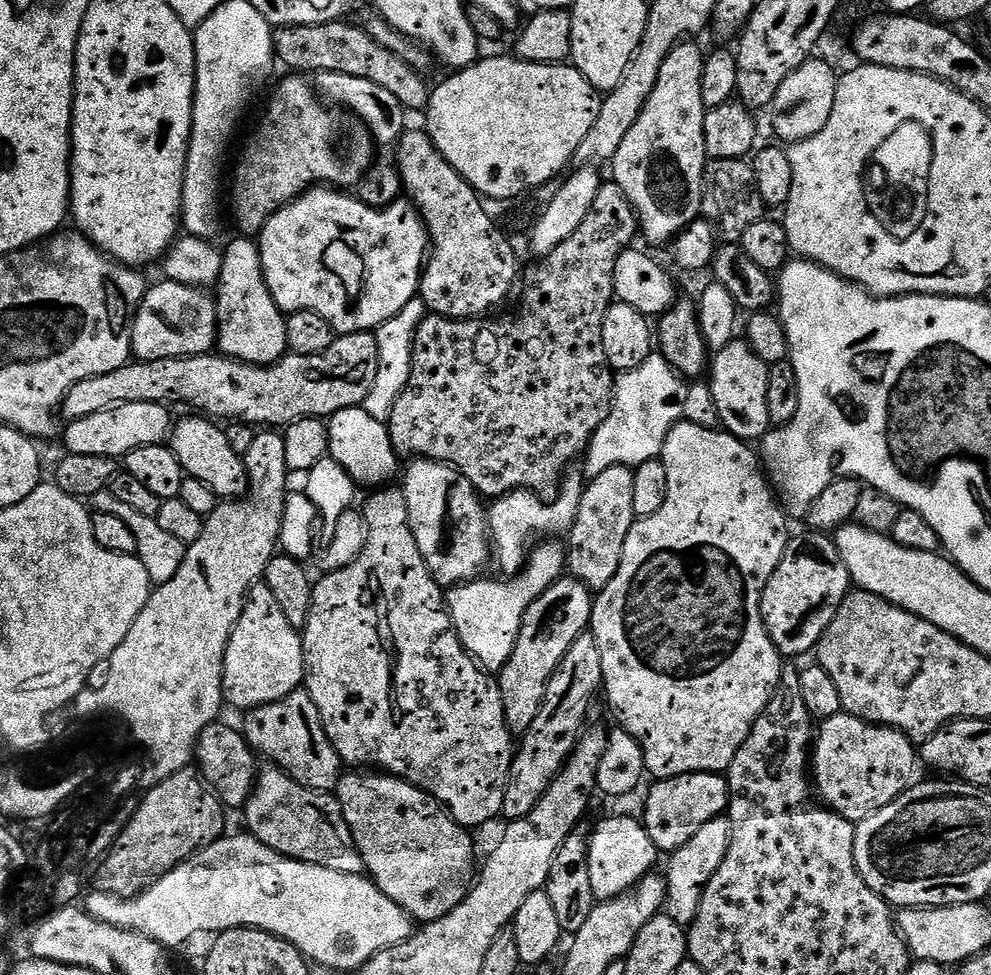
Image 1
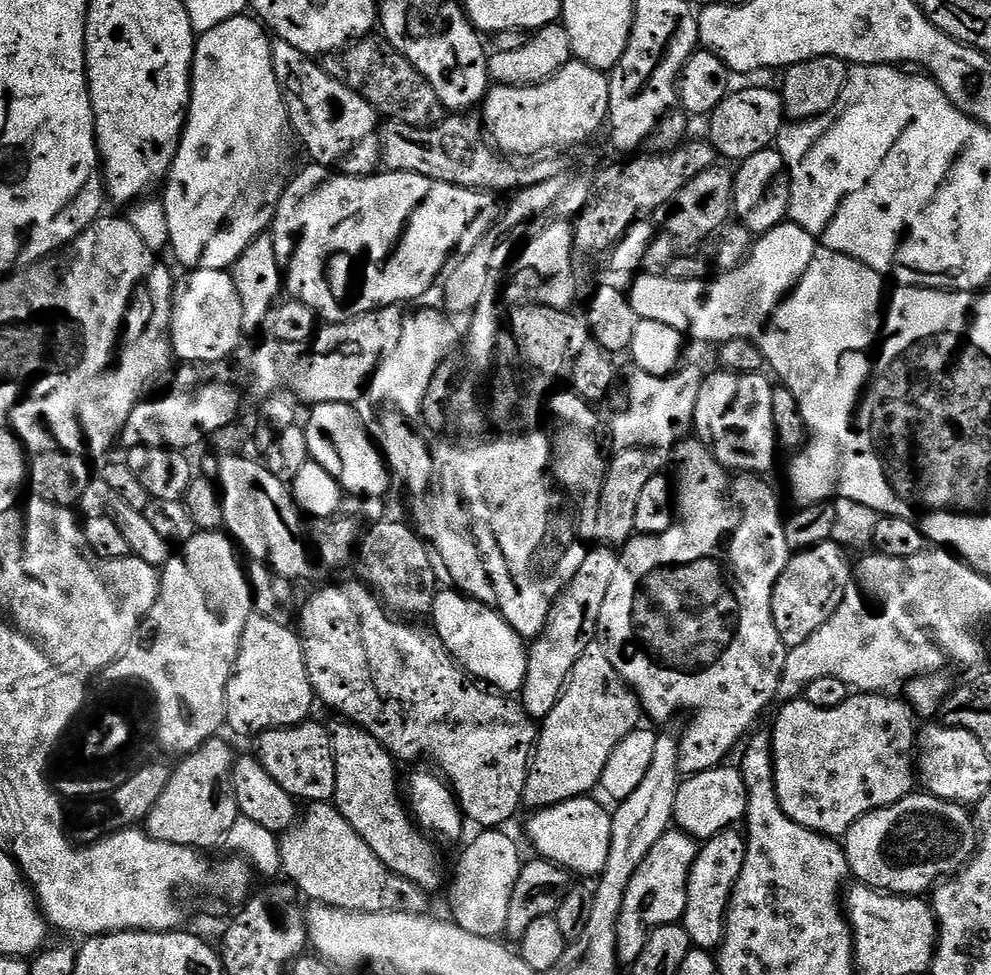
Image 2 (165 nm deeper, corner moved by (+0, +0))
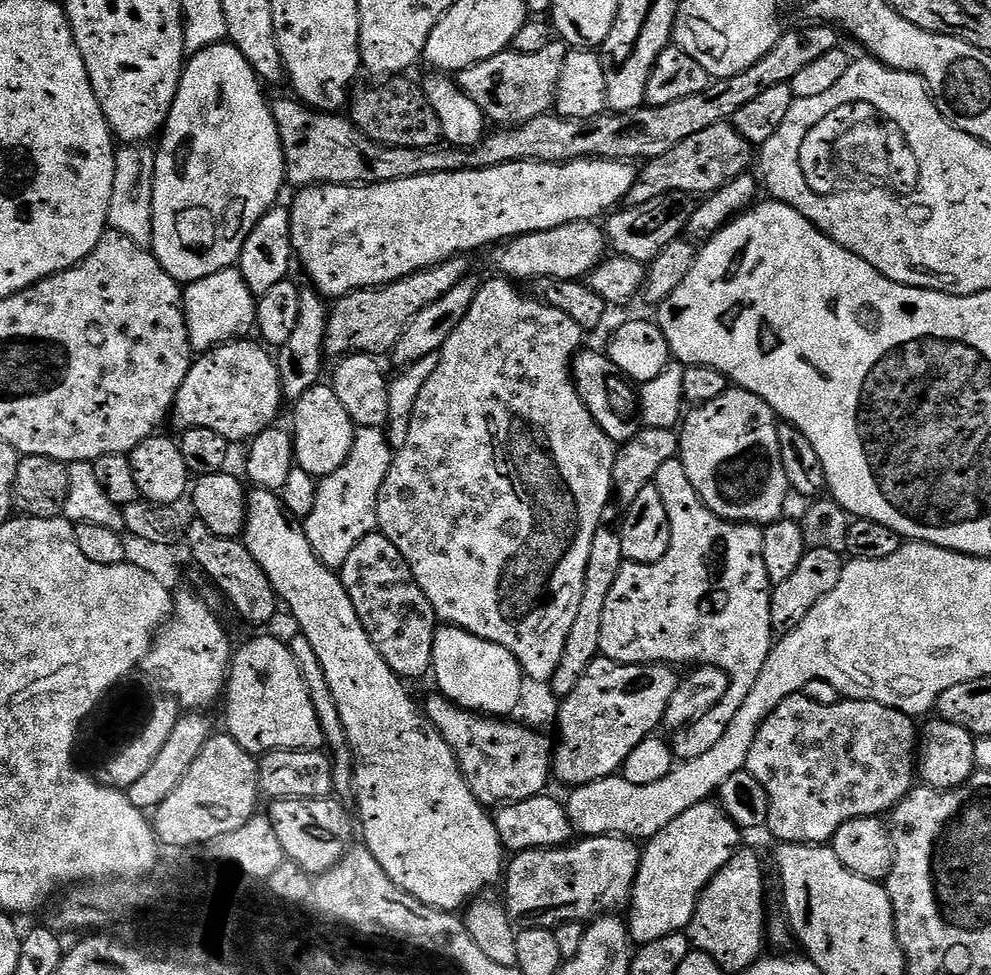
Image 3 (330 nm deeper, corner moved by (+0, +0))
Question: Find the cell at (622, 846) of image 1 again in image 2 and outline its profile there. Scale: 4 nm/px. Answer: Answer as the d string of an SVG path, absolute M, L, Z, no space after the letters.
M591 795L579 796L573 800L567 800L561 804L555 804L549 808L541 808L533 811L528 820L528 840L537 857L541 860L549 860L557 864L569 874L577 872L580 876L599 877L602 870L606 870L606 862L610 854L610 830L612 829L612 812L604 809L598 801L592 800Z

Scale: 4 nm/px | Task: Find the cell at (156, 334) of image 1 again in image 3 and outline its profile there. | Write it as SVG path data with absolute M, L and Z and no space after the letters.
M239 267L196 280L183 289L183 294L186 330L193 353L203 354L231 340L243 340L255 329L257 297L253 296L250 286L246 286L246 278L242 278Z

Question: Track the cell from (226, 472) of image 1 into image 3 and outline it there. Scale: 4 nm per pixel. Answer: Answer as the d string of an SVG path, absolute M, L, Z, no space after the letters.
M253 487L249 491L248 520L244 524L242 539L250 550L250 554L254 554L254 562L258 562L258 566L262 566L262 570L266 570L266 578L270 578L283 607L285 604L292 611L292 616L296 619L297 626L300 627L297 628L299 635L304 636L306 642L310 642L310 646L314 646L314 654L318 654L318 662L322 662L322 674L326 674L326 682L330 685L330 694L334 694L338 714L342 714L344 737L348 740L348 747L354 757L354 797L356 796L356 804L360 807L358 828L359 831L360 828L364 831L363 847L368 848L370 854L374 854L378 866L382 866L382 870L386 870L386 874L390 874L390 882L394 882L394 886L406 890L406 894L418 898L418 902L422 902L426 906L434 906L453 914L459 913L465 905L476 900L483 893L480 892L483 888L488 888L491 884L499 885L505 875L506 849L498 838L495 819L490 815L489 809L474 798L474 794L462 774L460 764L456 761L456 755L450 750L448 743L444 741L442 733L432 725L431 720L422 711L421 705L419 708L412 701L412 696L408 693L409 685L398 674L394 674L394 670L390 670L390 666L386 666L386 658L382 658L382 654L378 654L374 642L370 642L370 634L366 634L362 622L358 622L358 610L354 610L354 602L350 602L350 594L346 594L344 583L340 581L339 575L317 558L310 546L310 538L306 538L303 523L289 512L283 499L277 493L257 487Z

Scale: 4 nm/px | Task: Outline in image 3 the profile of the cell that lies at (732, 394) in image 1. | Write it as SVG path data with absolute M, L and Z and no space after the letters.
M730 386L710 402L695 405L691 411L683 417L678 432L678 458L686 470L686 478L690 478L690 486L694 486L704 505L734 524L767 526L781 519L785 515L784 507L788 504L790 489L786 470L782 467L782 450L778 450L776 411L762 398L758 398L758 394L750 394L745 388L735 386Z

